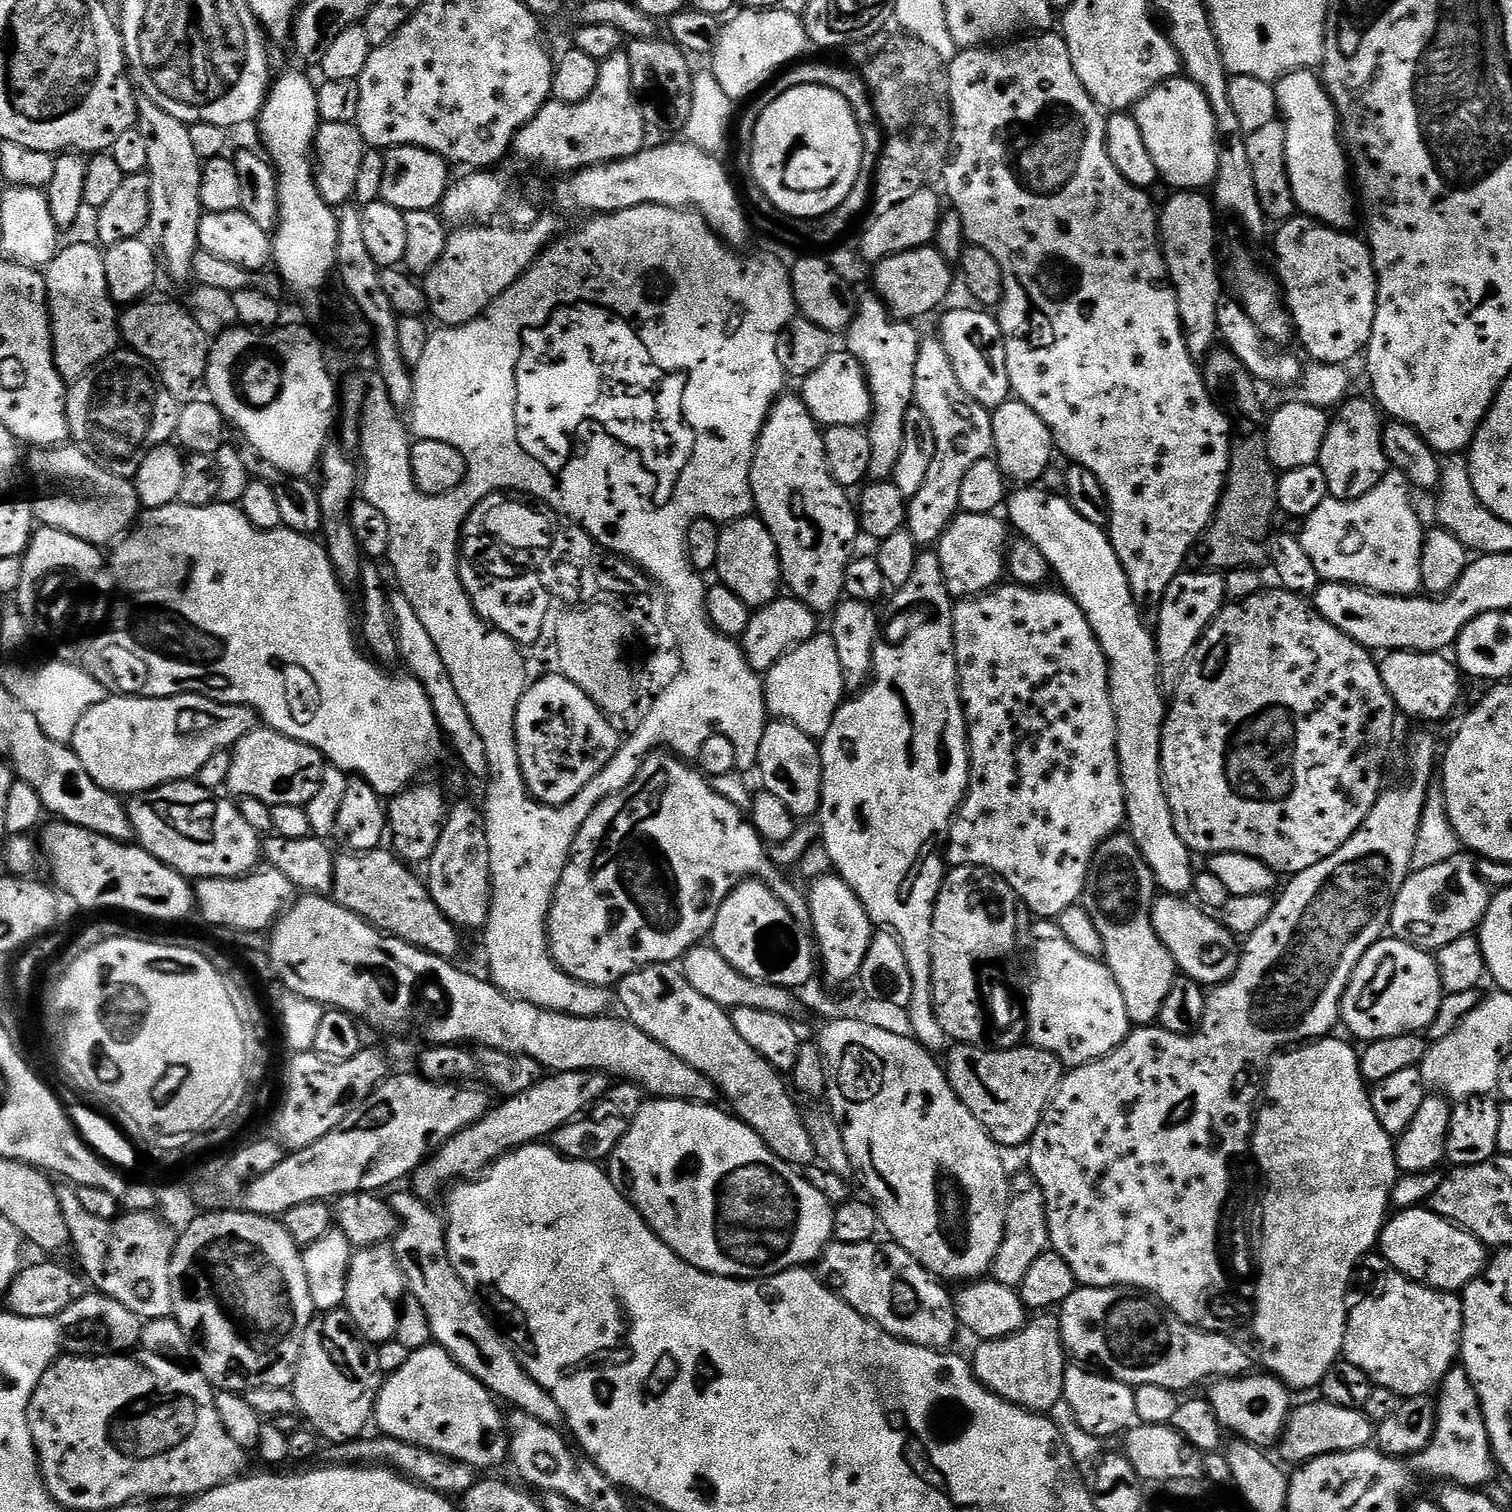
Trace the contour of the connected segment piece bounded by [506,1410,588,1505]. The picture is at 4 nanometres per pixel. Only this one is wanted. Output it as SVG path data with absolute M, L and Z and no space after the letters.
M516 1410L512 1414L506 1420L506 1428L510 1433L510 1464L516 1467L517 1474L525 1480L523 1483L533 1484L528 1485L533 1489L563 1494L565 1498L570 1498L570 1502L587 1505L586 1482L582 1478L580 1460L573 1445L564 1441L561 1429L552 1428L526 1412Z

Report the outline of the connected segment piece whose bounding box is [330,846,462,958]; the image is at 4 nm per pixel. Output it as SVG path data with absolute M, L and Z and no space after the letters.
M384 846L372 852L344 850L334 859L334 886L330 896L389 936L396 936L435 956L456 958L460 952L461 929L444 917L428 893L427 883L412 872L415 871Z

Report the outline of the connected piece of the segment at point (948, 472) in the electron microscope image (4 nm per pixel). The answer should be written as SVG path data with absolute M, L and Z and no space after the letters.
M925 335L920 341L918 362L914 362L914 406L926 414L930 427L934 430L934 462L930 462L930 470L926 473L926 482L922 482L922 490L908 500L908 522L906 531L914 538L918 546L932 546L939 541L944 532L960 512L960 495L962 494L962 478L970 471L974 462L989 459L992 447L992 412L983 408L958 382L958 374L954 374L954 366L950 366L950 354L946 354L946 346L935 336Z

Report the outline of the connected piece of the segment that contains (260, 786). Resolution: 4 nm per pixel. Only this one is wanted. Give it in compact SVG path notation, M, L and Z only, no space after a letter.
M260 726L236 744L232 752L230 778L226 788L227 791L232 791L231 795L236 798L258 798L258 802L273 806L307 806L310 798L318 794L318 786L322 786L325 767L324 756L317 748L274 732L267 726Z

